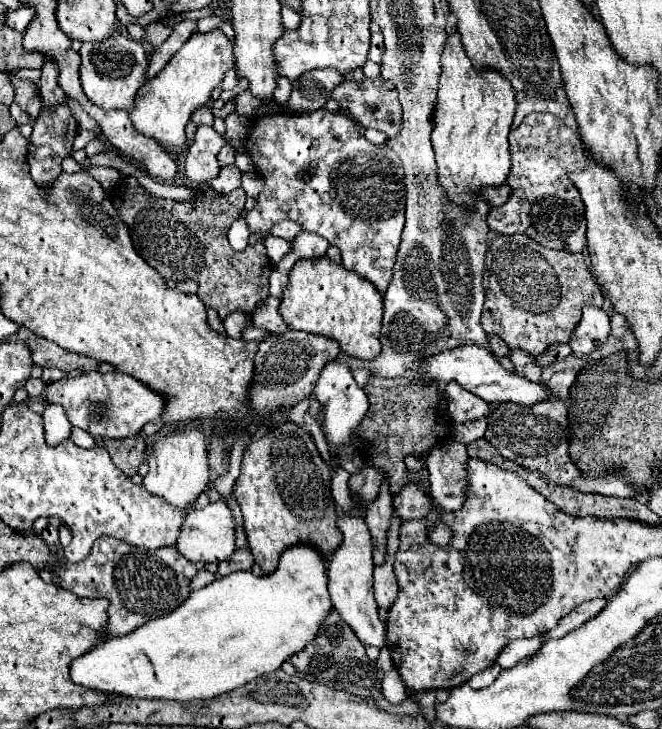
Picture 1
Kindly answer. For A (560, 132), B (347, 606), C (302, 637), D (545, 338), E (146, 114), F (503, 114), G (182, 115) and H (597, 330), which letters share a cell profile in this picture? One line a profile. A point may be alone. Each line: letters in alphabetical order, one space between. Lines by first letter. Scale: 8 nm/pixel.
A
B
C
D
E G
F
H

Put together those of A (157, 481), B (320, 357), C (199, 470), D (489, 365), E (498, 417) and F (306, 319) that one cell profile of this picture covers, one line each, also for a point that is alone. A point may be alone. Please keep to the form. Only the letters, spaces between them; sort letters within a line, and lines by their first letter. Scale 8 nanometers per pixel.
A C
B
D
E
F

